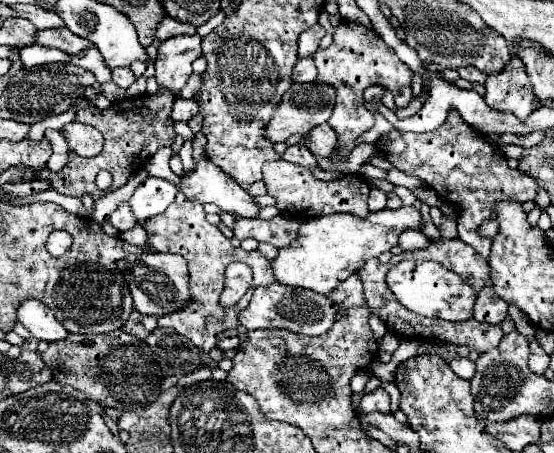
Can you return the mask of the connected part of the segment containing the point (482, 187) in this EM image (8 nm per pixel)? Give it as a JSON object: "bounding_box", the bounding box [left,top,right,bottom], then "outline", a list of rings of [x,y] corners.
{"bounding_box":[383,109,537,259],"outline":[[[451,109],[447,121],[437,129],[429,133],[397,133],[397,129],[383,135],[387,145],[383,147],[383,155],[387,161],[403,171],[405,175],[415,175],[427,185],[431,185],[437,195],[447,203],[457,203],[459,207],[459,219],[457,229],[463,243],[471,245],[481,257],[489,259],[491,249],[491,237],[481,237],[479,227],[495,219],[493,205],[497,201],[517,201],[527,203],[535,201],[537,197],[537,181],[533,177],[517,173],[519,169],[511,169],[507,165],[507,159],[503,151],[485,141],[487,137],[475,131],[471,125],[461,121],[461,115]]]}

